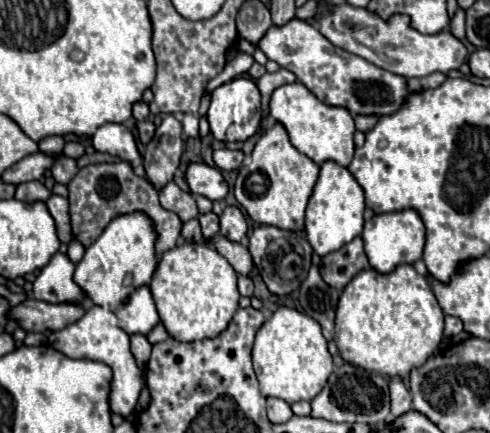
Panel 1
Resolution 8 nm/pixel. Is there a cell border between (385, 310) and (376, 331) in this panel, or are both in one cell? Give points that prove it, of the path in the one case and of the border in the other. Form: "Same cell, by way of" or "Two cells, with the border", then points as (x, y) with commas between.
Same cell, by way of (377, 313)

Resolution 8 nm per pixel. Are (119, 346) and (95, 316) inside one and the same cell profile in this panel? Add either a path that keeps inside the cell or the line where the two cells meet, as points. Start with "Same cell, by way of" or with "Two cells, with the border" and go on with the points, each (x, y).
Same cell, by way of (108, 331)

